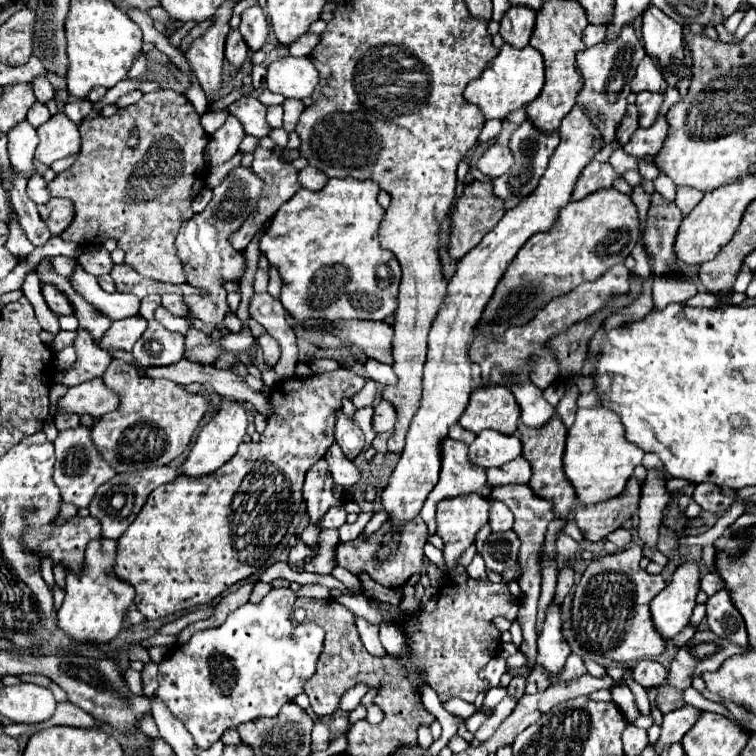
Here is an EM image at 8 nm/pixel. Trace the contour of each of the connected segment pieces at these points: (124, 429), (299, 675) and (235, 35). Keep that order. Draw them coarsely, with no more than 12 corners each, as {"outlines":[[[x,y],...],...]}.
{"outlines":[[[112,360],[90,438],[116,472],[170,464],[206,398]],[[272,588],[158,662],[198,748],[304,692],[324,630]],[[238,30],[226,38],[226,60],[242,68],[248,46]]]}

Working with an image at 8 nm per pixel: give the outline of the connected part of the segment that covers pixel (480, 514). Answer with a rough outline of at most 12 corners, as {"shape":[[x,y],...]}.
{"shape":[[480,494],[446,498],[436,508],[444,568],[458,566],[488,524]]}

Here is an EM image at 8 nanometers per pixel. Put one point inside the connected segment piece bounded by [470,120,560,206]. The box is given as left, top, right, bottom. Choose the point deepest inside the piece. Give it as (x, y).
(531, 148)

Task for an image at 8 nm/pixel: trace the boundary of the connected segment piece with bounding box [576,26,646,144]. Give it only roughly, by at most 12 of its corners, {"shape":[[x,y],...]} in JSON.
{"shape":[[628,26],[620,38],[576,54],[584,86],[576,98],[614,140],[624,88],[646,56]]}

